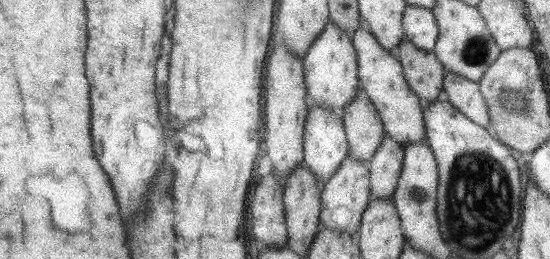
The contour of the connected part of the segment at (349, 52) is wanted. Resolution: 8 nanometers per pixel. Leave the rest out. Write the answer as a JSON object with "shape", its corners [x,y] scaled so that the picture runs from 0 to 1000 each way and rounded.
{"shape":[[[602,77],[589,124],[571,151],[564,189],[556,197],[551,251],[560,390],[565,402],[622,432],[656,347],[647,185],[638,143],[622,124]]]}

